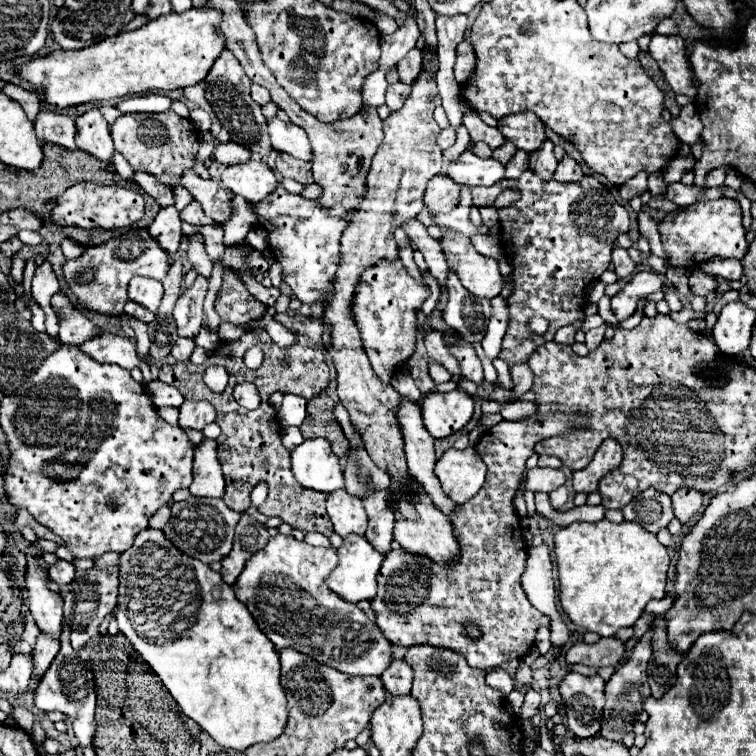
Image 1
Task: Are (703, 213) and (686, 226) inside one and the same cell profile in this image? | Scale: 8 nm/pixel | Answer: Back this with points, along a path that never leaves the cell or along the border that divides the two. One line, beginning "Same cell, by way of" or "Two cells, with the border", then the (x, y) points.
Same cell, by way of (695, 223)

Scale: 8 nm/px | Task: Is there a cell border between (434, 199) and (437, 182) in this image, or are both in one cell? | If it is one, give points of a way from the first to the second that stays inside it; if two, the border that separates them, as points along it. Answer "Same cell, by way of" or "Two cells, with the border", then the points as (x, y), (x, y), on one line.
Same cell, by way of (438, 191)

